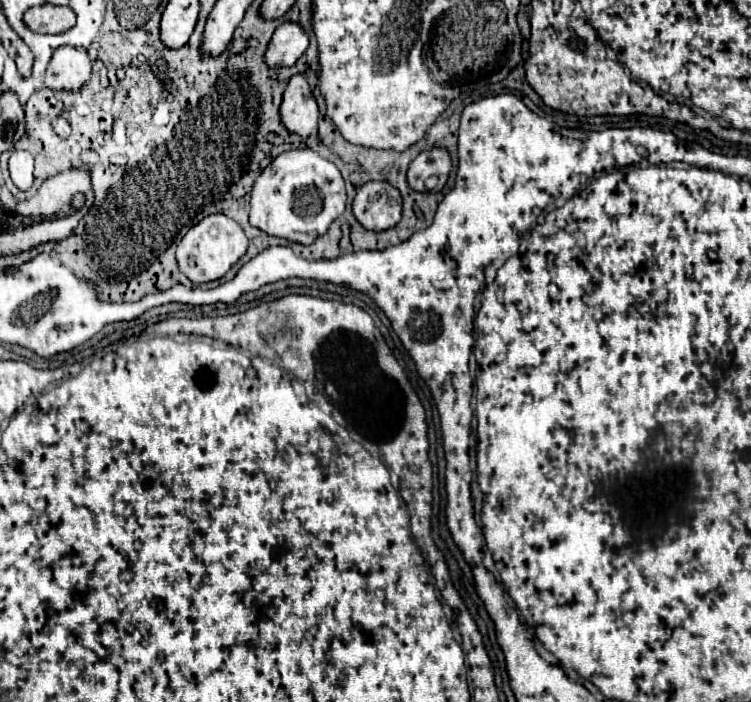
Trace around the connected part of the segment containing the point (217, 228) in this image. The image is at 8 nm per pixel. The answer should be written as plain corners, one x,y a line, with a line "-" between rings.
221,213
207,215
203,221
193,225
177,247
177,263
181,273
185,273
193,283
209,283
221,279
233,263
237,263
247,251
247,237
239,223
233,219
223,219

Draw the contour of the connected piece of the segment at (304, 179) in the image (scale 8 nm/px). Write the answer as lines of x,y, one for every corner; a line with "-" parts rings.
295,149
275,157
257,177
251,193
249,221
269,235
311,245
327,233
329,225
345,211
345,205
347,193
339,169
311,149

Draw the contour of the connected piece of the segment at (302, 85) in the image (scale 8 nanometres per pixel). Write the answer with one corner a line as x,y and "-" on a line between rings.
297,75
289,79
279,113
283,127
303,139
307,139
317,131
319,109
305,77

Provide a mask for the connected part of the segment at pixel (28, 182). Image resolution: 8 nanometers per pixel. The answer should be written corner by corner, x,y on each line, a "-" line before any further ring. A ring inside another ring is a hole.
15,150
9,157
9,175
19,191
27,191
33,185
31,169
34,169
34,166
28,151

